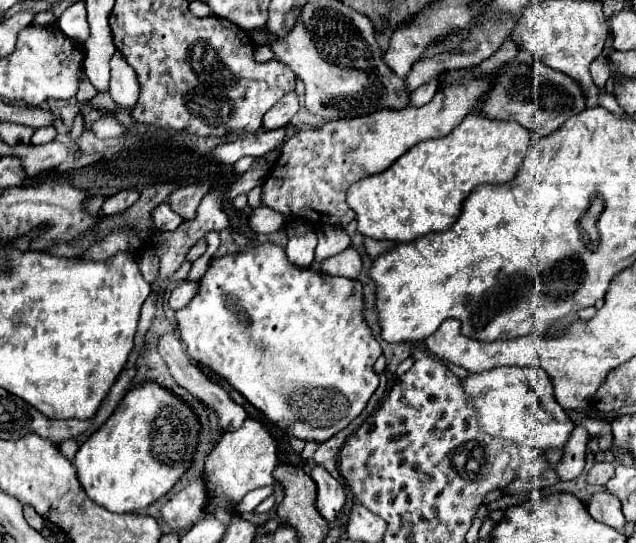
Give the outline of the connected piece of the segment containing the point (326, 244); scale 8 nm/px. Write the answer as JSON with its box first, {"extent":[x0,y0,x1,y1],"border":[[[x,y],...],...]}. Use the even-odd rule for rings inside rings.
{"extent":[313,227,351,269],"border":[[[333,227],[329,231],[321,229],[317,235],[319,235],[319,245],[315,249],[315,263],[313,263],[315,269],[317,269],[317,263],[319,261],[323,261],[323,259],[327,259],[331,255],[337,255],[337,253],[345,251],[349,247],[349,243],[351,243],[349,241],[349,235],[345,233],[345,229],[341,231],[337,227]]]}

